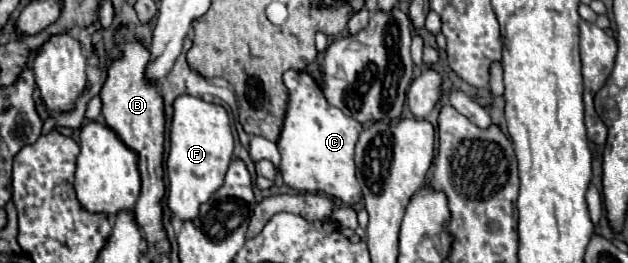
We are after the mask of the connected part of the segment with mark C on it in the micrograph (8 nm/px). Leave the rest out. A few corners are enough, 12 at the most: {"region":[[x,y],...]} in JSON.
{"region":[[287,70],[281,176],[299,192],[361,202],[363,126]]}

